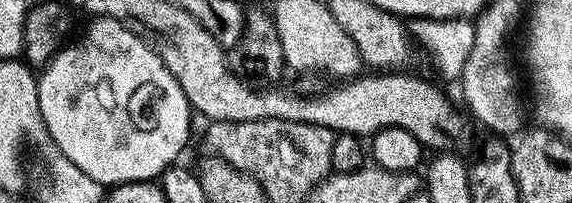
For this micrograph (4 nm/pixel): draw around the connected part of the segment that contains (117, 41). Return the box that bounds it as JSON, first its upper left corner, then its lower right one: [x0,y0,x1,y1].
[36,17,191,187]

